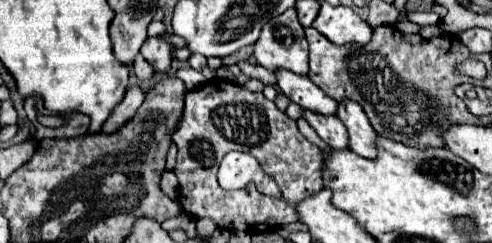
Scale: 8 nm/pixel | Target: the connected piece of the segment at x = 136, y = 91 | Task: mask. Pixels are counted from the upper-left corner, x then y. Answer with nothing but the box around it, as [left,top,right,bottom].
[103,85,145,133]

